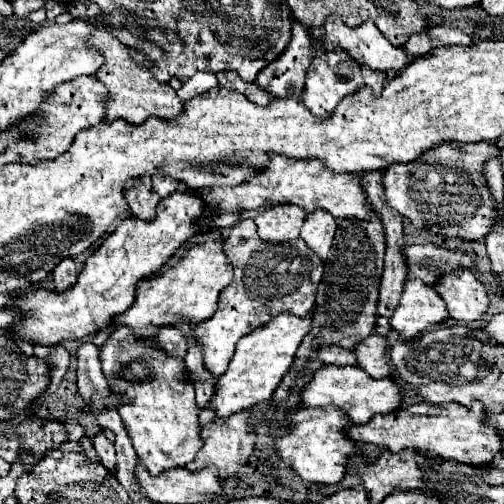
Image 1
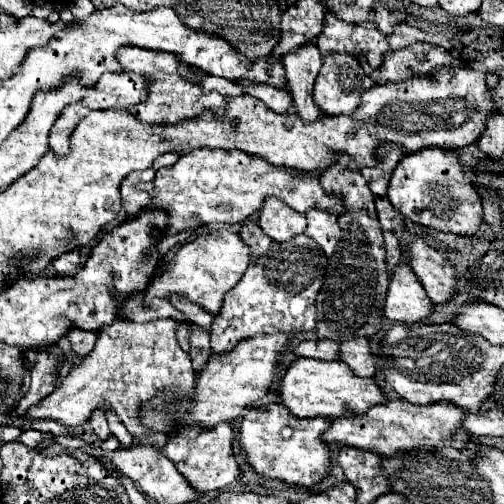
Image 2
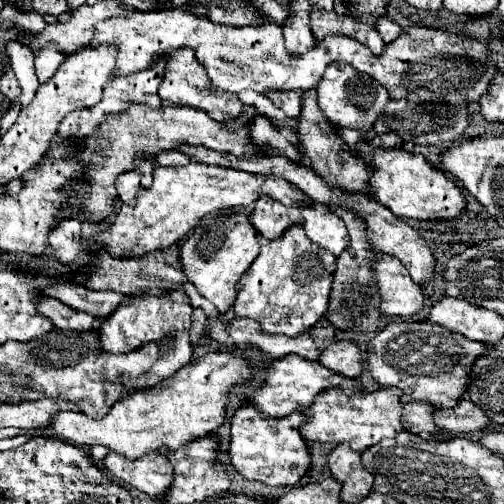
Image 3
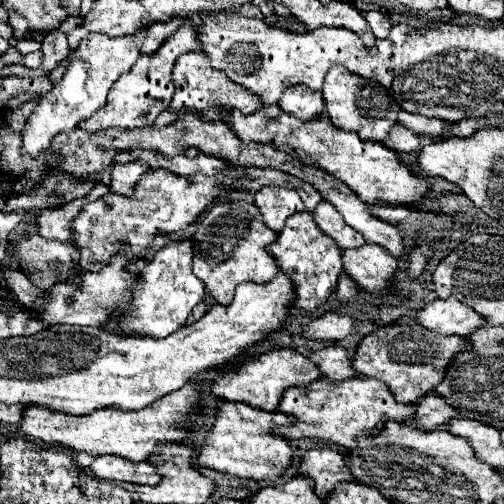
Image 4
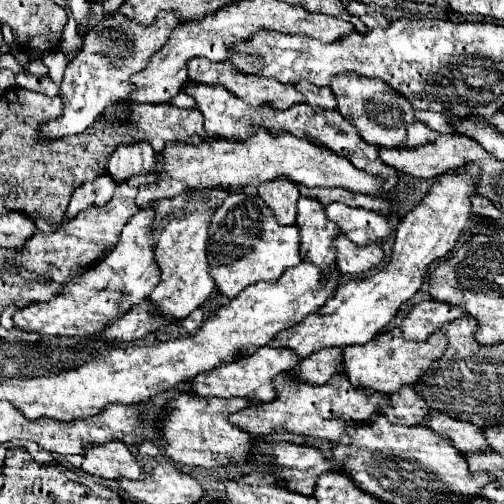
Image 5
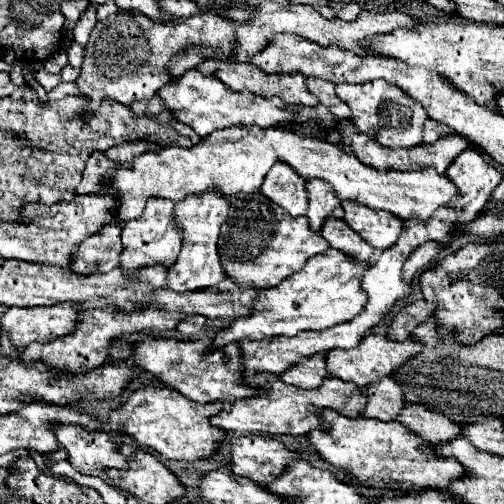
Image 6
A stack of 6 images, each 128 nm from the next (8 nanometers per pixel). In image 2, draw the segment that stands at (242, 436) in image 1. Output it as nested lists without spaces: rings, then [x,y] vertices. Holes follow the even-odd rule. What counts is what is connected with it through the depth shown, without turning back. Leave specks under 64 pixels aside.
[[[234,422],[216,424],[216,428],[208,430],[202,430],[200,426],[194,424],[182,428],[176,436],[170,438],[166,446],[166,456],[176,464],[178,472],[192,484],[192,488],[196,488],[198,492],[212,492],[232,484],[240,474],[232,446],[234,446]]]

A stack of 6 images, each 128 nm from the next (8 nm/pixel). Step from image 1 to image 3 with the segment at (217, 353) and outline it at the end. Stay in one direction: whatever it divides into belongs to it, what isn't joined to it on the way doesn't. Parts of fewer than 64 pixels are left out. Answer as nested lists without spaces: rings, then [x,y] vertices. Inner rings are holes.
[[[292,226],[280,240],[266,240],[264,236],[258,236],[260,242],[260,254],[252,262],[252,266],[244,272],[240,278],[236,300],[234,300],[234,316],[236,318],[252,318],[260,324],[262,332],[268,334],[286,334],[286,336],[298,336],[306,330],[310,330],[326,312],[328,306],[328,292],[332,284],[332,274],[336,268],[336,256],[318,244],[314,244],[306,234],[302,226]]]

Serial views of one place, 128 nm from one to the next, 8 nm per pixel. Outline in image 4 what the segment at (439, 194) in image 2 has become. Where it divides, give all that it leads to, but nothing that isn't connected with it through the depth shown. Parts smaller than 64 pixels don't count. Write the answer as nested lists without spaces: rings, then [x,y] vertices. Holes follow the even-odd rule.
[[[276,104],[262,106],[250,116],[244,116],[240,110],[228,110],[230,130],[234,130],[242,142],[260,142],[270,144],[272,148],[280,148],[288,152],[302,164],[312,164],[316,168],[324,168],[332,172],[338,180],[350,186],[364,202],[382,204],[382,206],[414,206],[420,204],[430,184],[426,178],[412,174],[412,170],[400,160],[400,156],[374,140],[360,140],[356,132],[338,130],[330,118],[318,118],[310,122],[302,122],[292,114],[282,112]]]

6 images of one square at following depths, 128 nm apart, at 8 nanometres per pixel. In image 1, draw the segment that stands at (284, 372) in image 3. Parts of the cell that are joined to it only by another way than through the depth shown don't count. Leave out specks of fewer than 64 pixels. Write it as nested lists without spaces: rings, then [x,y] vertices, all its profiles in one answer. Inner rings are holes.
[[[324,366],[320,368],[312,382],[304,388],[302,392],[302,404],[308,408],[326,408],[326,406],[336,406],[344,410],[354,424],[366,424],[372,416],[376,414],[388,414],[400,408],[404,402],[404,390],[390,378],[384,380],[374,380],[370,378],[362,368],[356,366]]]

